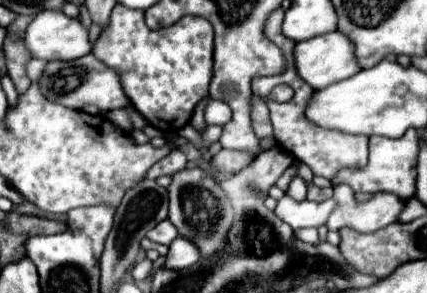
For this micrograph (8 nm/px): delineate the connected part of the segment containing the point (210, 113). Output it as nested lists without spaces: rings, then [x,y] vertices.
[[[209,101],[205,109],[205,123],[207,125],[225,125],[231,119],[231,109],[223,101]]]

